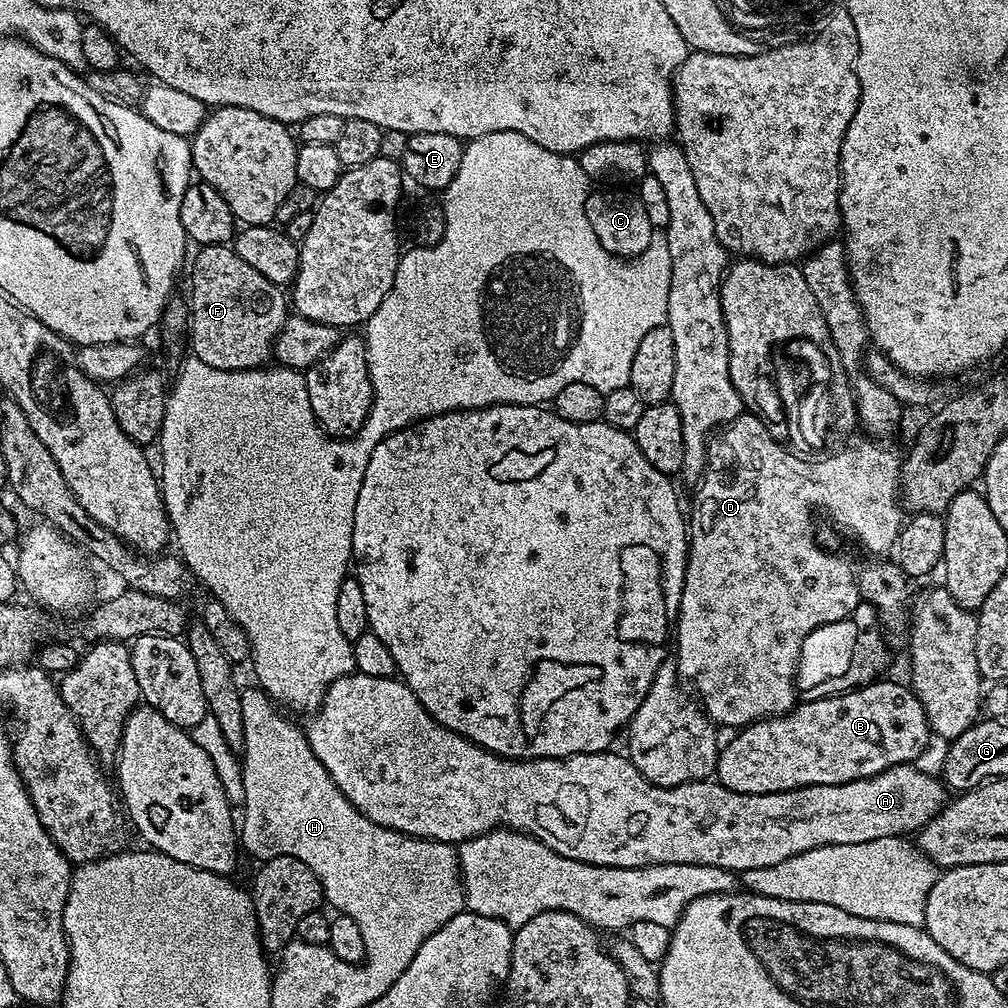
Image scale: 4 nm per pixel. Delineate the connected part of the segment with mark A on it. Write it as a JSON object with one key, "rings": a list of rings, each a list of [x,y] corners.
{"rings":[[[353,671],[351,674],[338,678],[324,692],[319,707],[315,709],[313,718],[306,724],[306,735],[310,750],[326,766],[330,778],[342,790],[342,794],[355,808],[370,822],[374,822],[383,828],[389,828],[395,832],[405,832],[408,836],[419,836],[421,840],[437,840],[443,844],[459,846],[466,840],[473,840],[475,836],[481,836],[484,832],[491,832],[494,828],[506,828],[514,832],[525,832],[533,836],[535,840],[542,841],[550,850],[562,854],[571,860],[597,864],[607,868],[649,868],[651,864],[709,864],[718,866],[732,874],[739,874],[751,868],[762,866],[778,866],[778,862],[786,862],[794,854],[802,854],[806,850],[821,848],[827,844],[861,844],[862,842],[874,842],[878,838],[887,836],[903,837],[904,832],[919,833],[920,829],[926,827],[935,816],[940,813],[946,803],[946,788],[939,779],[927,776],[922,769],[916,768],[915,763],[896,764],[885,772],[879,772],[869,776],[866,780],[855,780],[845,784],[815,784],[805,788],[795,788],[785,792],[771,792],[770,794],[742,794],[732,792],[729,788],[723,788],[718,782],[707,780],[691,780],[689,784],[679,784],[673,788],[659,788],[657,784],[651,784],[639,772],[627,755],[616,753],[616,750],[605,750],[603,752],[583,752],[577,756],[567,758],[549,758],[547,760],[510,760],[506,756],[500,756],[496,752],[487,752],[479,748],[472,740],[460,736],[454,730],[442,726],[436,719],[427,712],[418,702],[414,690],[410,690],[403,679],[387,676],[386,678],[370,678],[370,674],[362,674]]]}

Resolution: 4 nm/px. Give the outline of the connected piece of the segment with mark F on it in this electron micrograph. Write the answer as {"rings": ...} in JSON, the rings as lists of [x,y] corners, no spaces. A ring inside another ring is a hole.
{"rings":[[[205,244],[192,264],[190,297],[190,352],[195,359],[227,372],[241,372],[269,363],[276,336],[290,316],[283,287],[258,274],[238,258],[228,244]]]}

